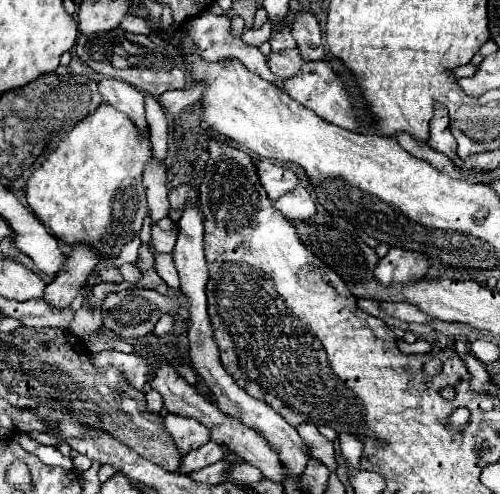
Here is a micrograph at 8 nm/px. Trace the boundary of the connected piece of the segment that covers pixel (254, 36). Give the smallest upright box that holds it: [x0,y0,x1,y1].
[242,22,270,46]

